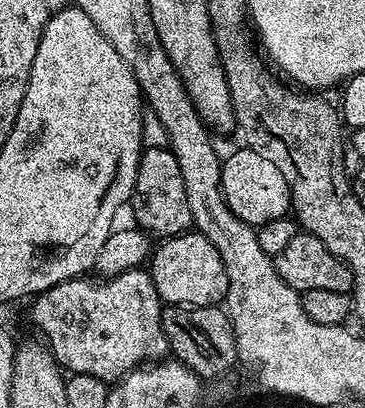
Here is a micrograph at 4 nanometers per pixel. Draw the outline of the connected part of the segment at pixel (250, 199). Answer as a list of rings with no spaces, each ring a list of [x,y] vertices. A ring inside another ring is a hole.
[[[248,148],[240,149],[221,163],[221,191],[227,208],[231,208],[231,212],[239,216],[239,220],[254,228],[286,217],[291,207],[287,180],[283,180],[283,172],[279,172],[279,168],[271,164],[271,160],[259,156],[259,152]]]

